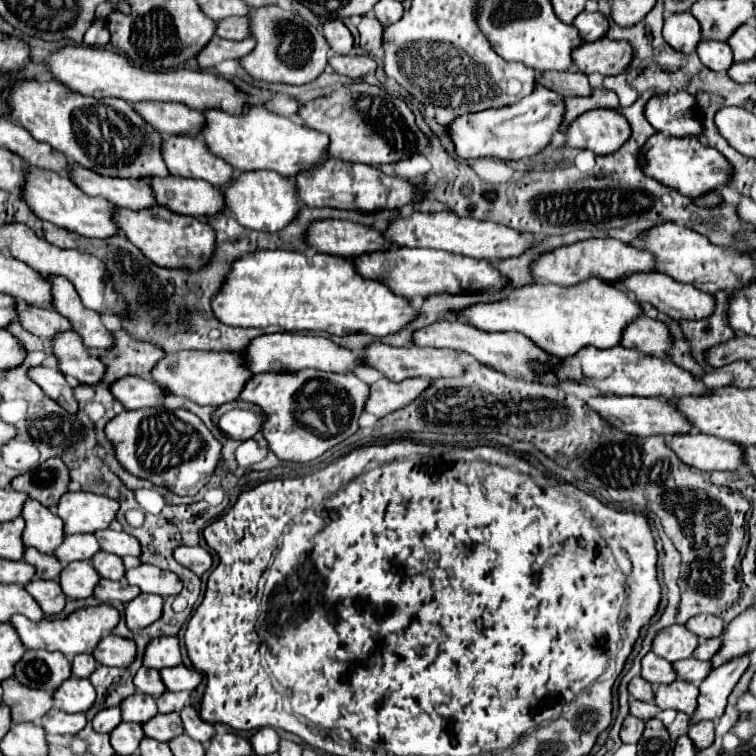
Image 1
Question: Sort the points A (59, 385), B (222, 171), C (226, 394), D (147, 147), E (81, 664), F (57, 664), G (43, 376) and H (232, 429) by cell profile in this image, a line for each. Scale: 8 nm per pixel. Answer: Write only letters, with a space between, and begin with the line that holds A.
A G
B
C
D
E
F
H

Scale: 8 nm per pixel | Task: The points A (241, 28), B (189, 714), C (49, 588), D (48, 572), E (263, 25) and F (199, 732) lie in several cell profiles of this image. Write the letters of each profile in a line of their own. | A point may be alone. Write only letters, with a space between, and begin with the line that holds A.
A
B F
C
D
E

